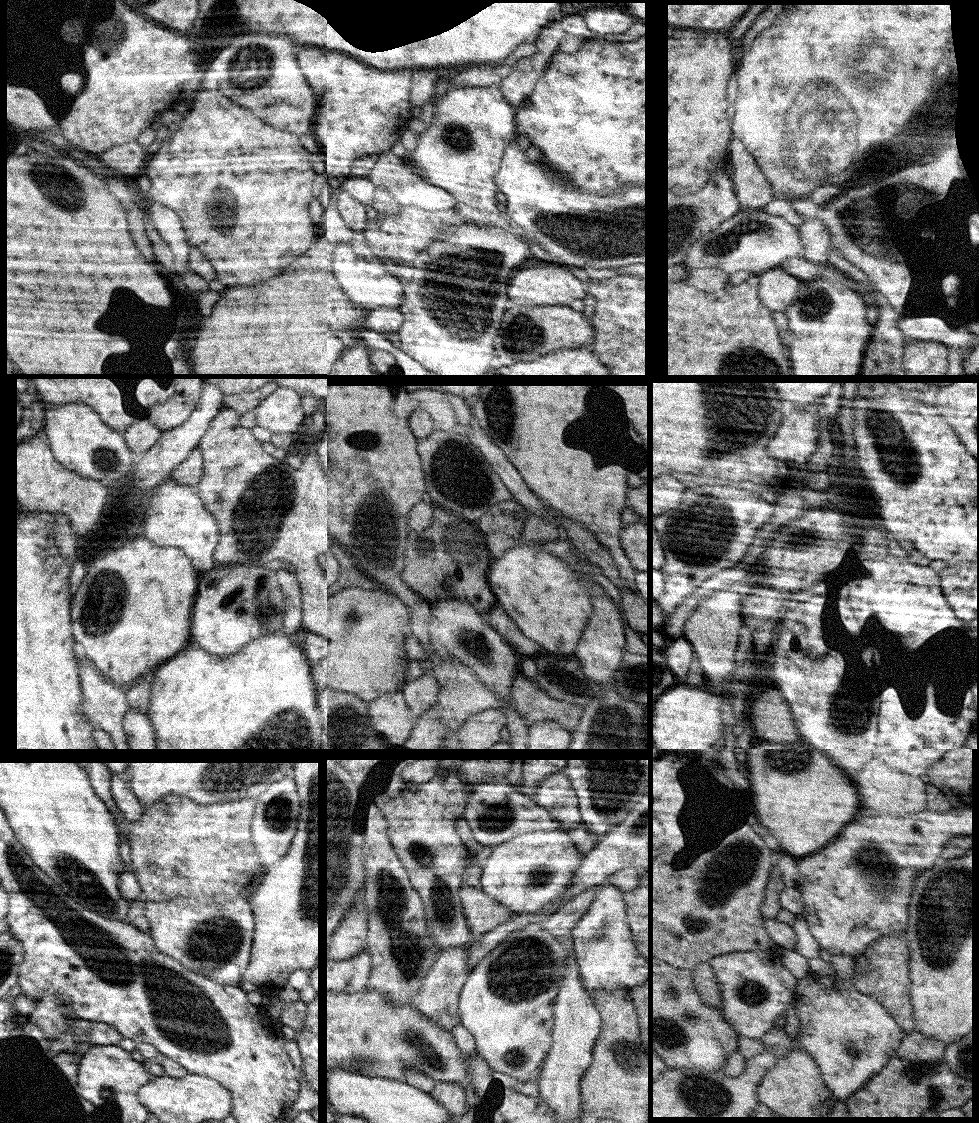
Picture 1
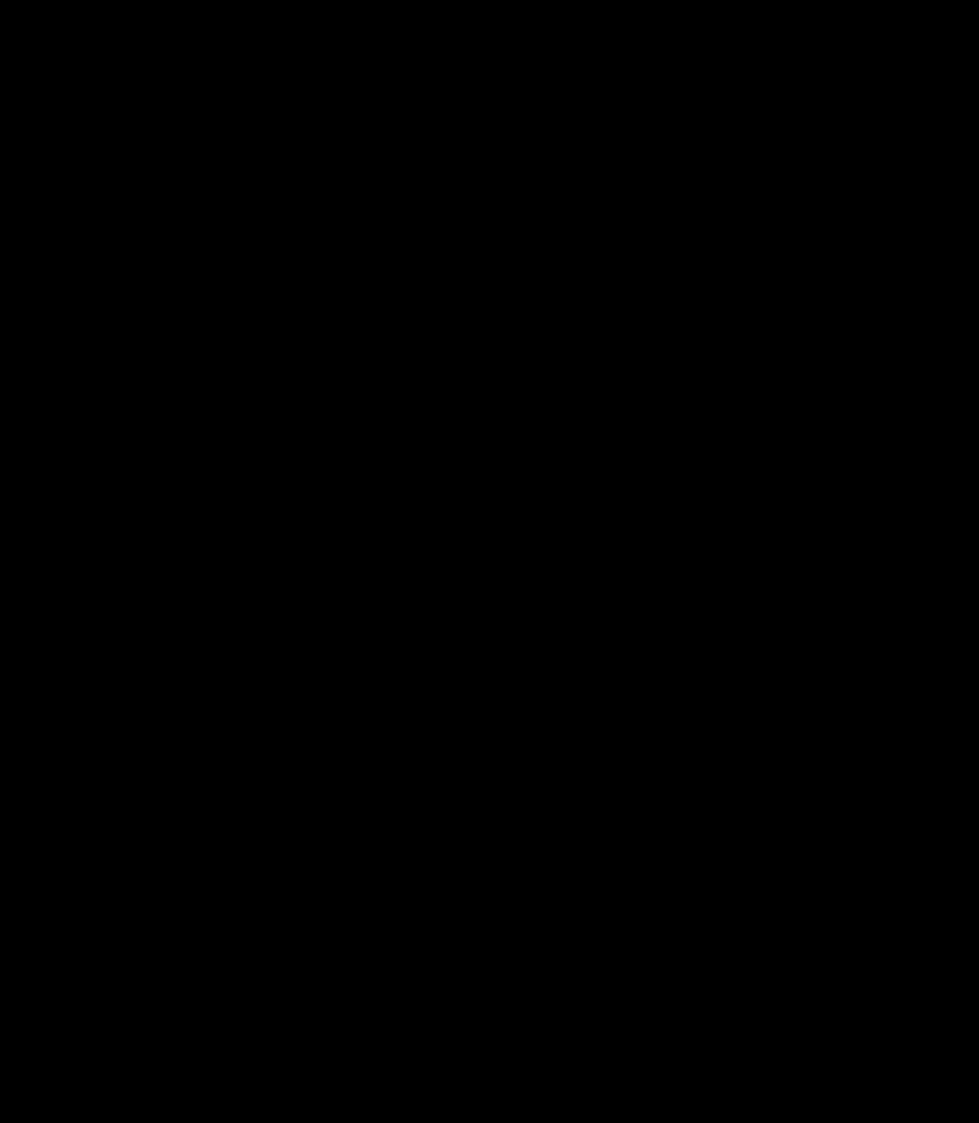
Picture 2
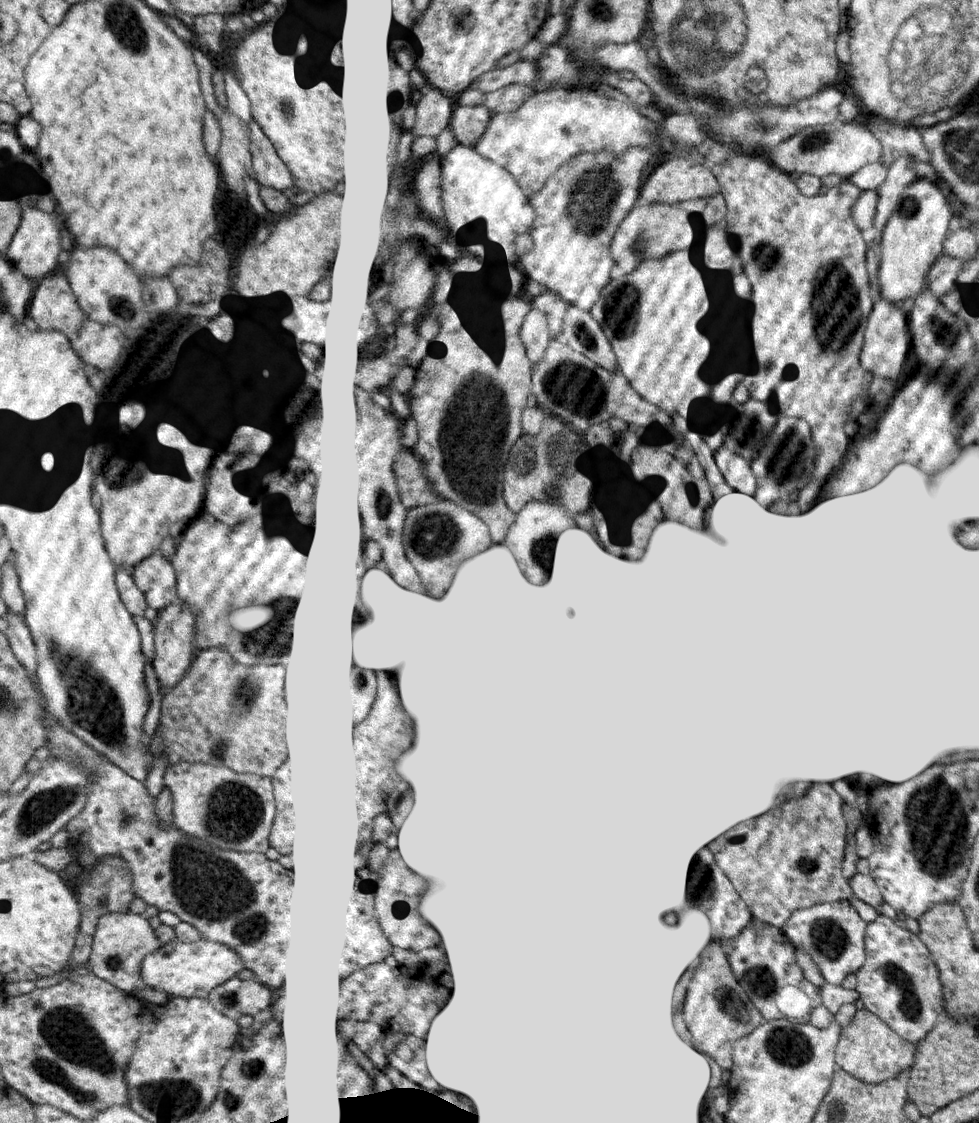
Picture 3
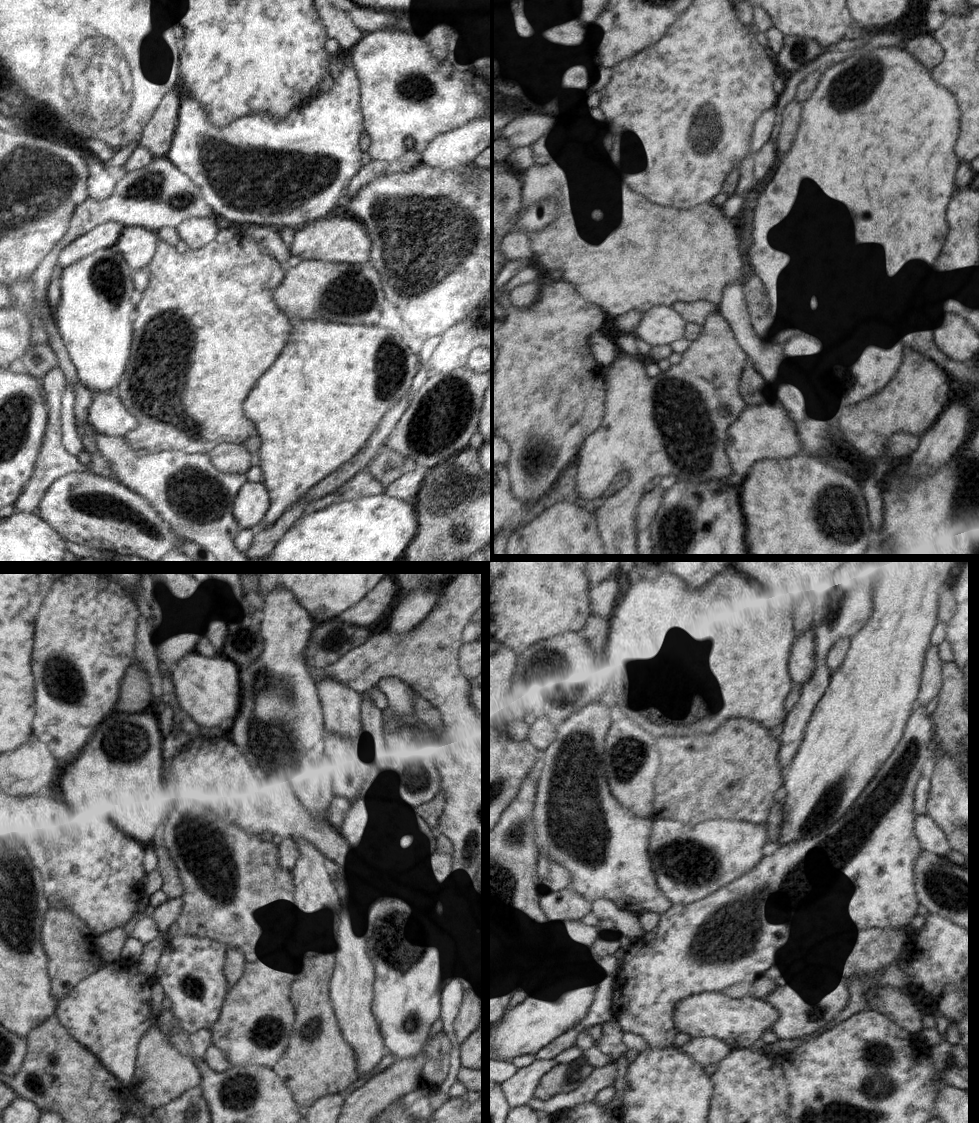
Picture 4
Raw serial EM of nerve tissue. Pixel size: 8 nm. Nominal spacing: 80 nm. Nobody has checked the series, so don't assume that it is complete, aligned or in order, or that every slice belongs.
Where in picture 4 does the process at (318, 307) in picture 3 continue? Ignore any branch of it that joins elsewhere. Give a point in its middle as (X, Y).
(661, 326)

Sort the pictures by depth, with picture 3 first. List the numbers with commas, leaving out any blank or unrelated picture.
3, 1, 4

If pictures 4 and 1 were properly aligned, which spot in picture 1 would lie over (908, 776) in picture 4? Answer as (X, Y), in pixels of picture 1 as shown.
(14, 877)

